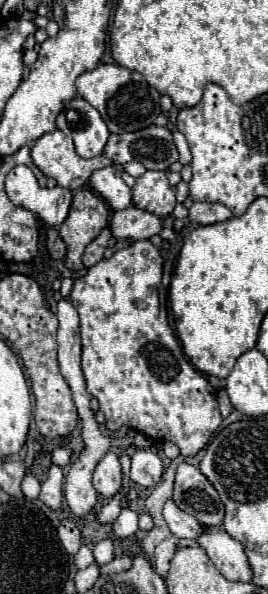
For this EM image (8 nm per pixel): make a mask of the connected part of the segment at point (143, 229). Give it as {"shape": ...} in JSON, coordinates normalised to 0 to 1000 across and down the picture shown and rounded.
{"shape":[[[478,347],[463,354],[425,357],[410,384],[433,404],[485,401],[507,407],[507,404],[552,404],[560,397],[590,394],[604,387],[604,370],[567,357]]]}

